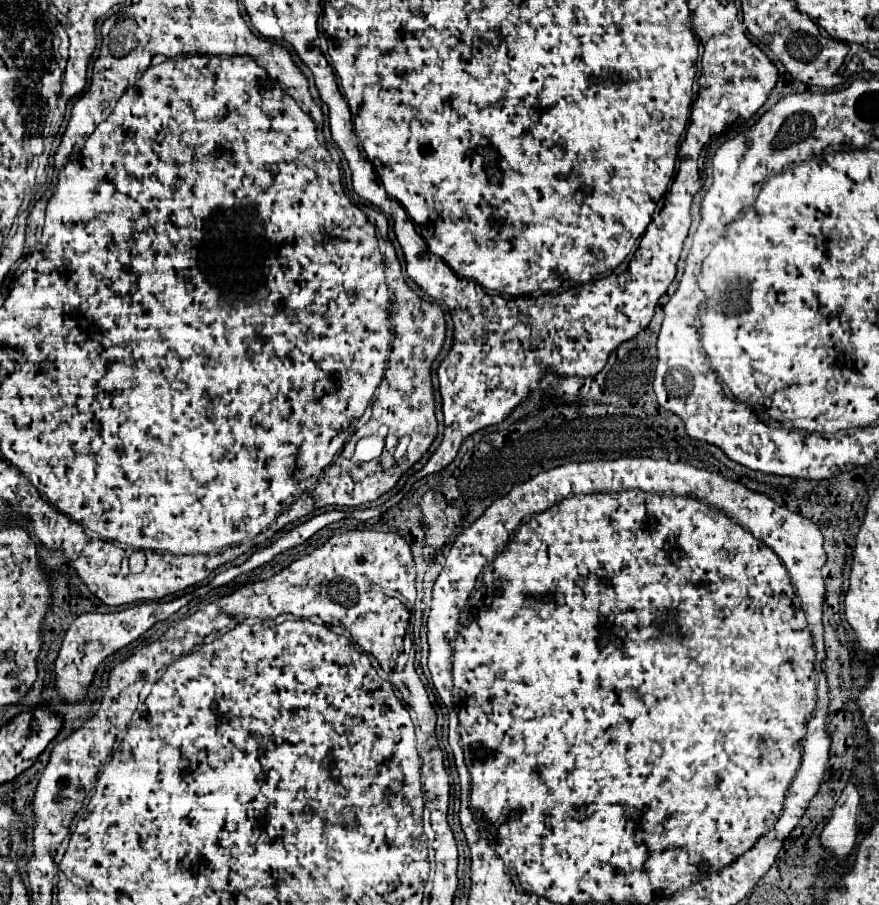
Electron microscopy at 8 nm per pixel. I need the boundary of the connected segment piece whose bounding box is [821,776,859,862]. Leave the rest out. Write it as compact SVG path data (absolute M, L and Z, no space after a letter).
M851 776L851 780L843 788L843 792L835 804L831 820L825 824L825 828L821 832L823 846L827 846L831 852L835 852L835 856L841 862L847 858L847 854L851 852L851 848L855 844L857 806L859 806L859 794L857 794L857 786L855 786L855 776Z

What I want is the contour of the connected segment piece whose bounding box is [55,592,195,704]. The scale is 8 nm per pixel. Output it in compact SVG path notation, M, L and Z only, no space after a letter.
M193 592L183 594L171 602L142 602L121 612L111 612L111 614L81 614L65 632L57 662L55 662L55 690L65 702L83 702L91 684L97 666L117 652L119 648L131 644L137 640L143 632L147 632L155 622L169 618L173 612L177 612L181 606L185 606L191 598L195 598Z

